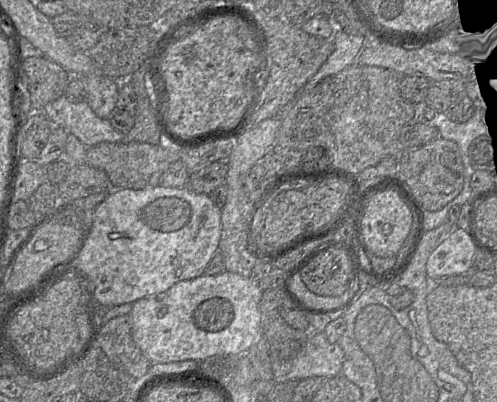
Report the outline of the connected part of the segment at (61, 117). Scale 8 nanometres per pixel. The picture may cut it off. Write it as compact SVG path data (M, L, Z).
M64 94L43 107L43 112L54 127L62 127L68 134L73 134L85 147L93 147L102 142L118 143L125 135L112 127L108 119L98 117L87 101L71 102Z

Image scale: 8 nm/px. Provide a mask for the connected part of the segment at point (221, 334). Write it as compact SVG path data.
M224 271L179 281L162 294L133 302L128 314L132 339L151 363L243 355L263 340L259 311L262 294L248 273Z

